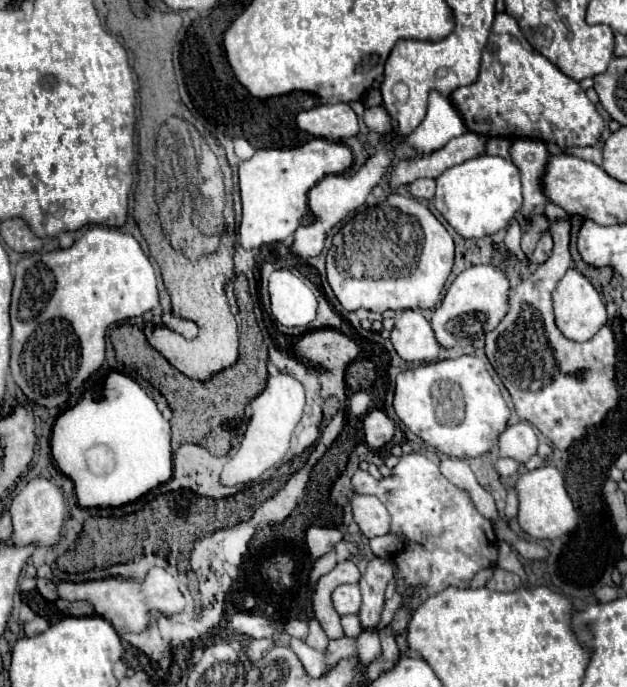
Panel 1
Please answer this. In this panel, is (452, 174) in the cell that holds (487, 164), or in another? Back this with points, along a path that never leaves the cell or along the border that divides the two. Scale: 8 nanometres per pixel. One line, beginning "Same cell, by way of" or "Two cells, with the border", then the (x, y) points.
Same cell, by way of (469, 167)

